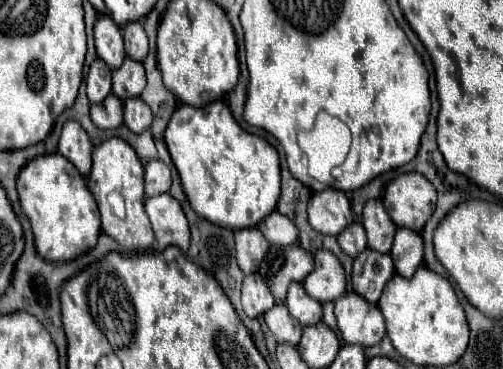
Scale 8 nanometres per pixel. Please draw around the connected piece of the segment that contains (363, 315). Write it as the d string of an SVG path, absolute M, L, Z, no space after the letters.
M344 294L334 302L338 330L346 344L360 344L364 348L380 344L386 334L386 322L378 306L368 304L358 294Z

